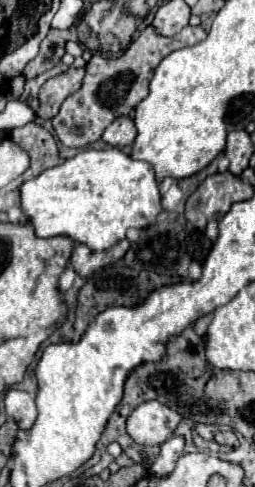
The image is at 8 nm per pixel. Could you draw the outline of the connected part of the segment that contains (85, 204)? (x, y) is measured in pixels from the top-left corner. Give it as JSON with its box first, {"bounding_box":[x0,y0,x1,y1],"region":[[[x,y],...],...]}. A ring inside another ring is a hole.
{"bounding_box":[20,147,162,251],"region":[[[116,147],[102,151],[84,149],[62,165],[24,181],[20,191],[22,209],[38,237],[66,235],[78,243],[86,243],[94,251],[110,249],[126,237],[130,227],[150,227],[162,211],[154,167],[132,159]]]}

